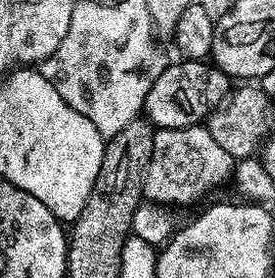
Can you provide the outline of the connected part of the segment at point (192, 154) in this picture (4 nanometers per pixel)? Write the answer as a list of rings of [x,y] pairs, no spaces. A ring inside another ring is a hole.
[[[207,126],[157,130],[153,156],[144,173],[143,198],[153,204],[196,203],[232,178],[234,160],[210,137]]]

